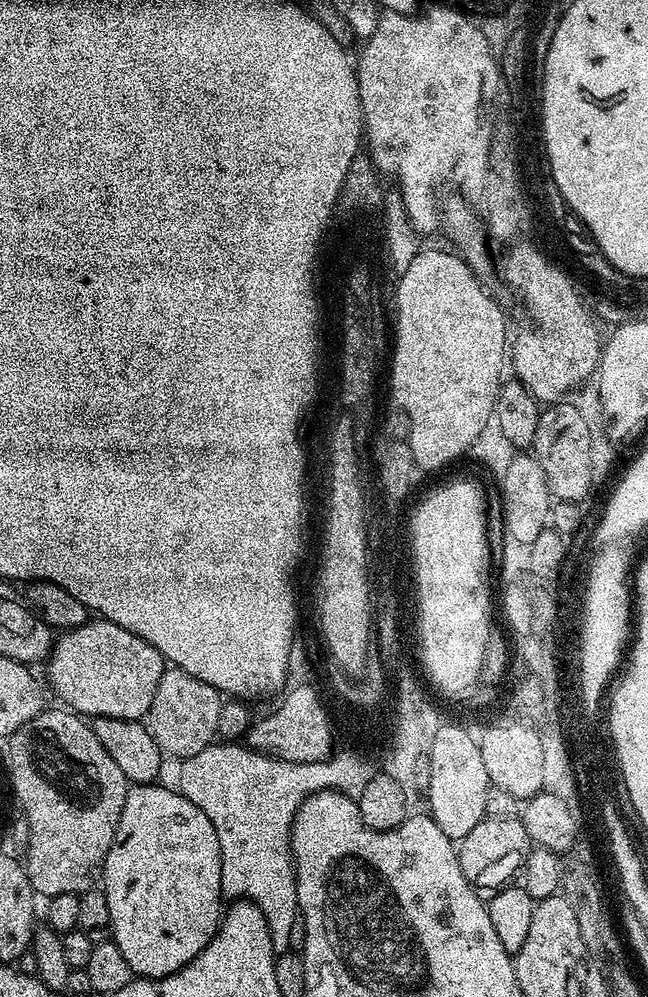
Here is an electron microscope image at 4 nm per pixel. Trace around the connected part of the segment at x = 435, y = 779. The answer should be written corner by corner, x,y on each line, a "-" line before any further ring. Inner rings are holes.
456,722
441,723
434,737
430,752
429,786
426,808
432,820
438,822
438,830
454,842
462,841
478,822
486,819
486,790
489,788
486,762
474,746
466,730

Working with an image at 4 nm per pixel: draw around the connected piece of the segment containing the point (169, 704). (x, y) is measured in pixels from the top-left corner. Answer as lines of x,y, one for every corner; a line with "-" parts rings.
164,670
158,678
154,698
150,698
146,727
150,734
154,734
154,742
158,742
169,761
187,762
213,751
215,744
212,743
218,740
218,714
221,705
220,697
198,686
198,682
186,678
186,674

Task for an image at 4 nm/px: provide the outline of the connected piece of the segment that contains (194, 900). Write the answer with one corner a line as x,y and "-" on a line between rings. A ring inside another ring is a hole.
129,787
102,865
102,887
112,907
111,941
126,954
126,962
130,962
130,970
136,976
165,976
189,960
210,938
226,896
222,886
222,850
210,818
179,791
164,787

